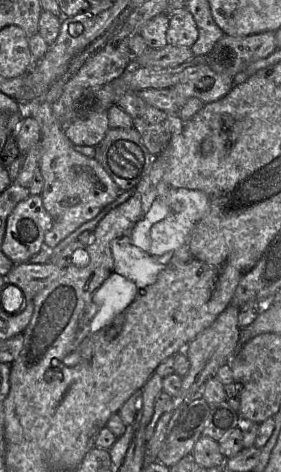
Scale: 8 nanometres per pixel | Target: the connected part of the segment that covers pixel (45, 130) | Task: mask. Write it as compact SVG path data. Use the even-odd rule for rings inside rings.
M35 99L22 105L20 113L35 118L41 129L39 170L44 179L41 193L43 206L52 219L52 227L45 234L44 244L52 249L84 223L94 219L101 210L117 199L121 189L95 158L76 151L65 134L65 123L52 111L52 104Z

